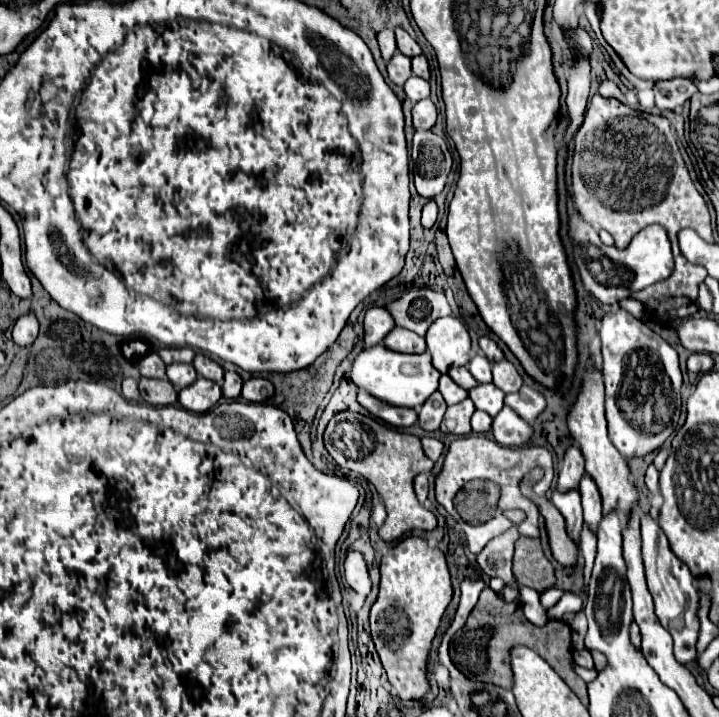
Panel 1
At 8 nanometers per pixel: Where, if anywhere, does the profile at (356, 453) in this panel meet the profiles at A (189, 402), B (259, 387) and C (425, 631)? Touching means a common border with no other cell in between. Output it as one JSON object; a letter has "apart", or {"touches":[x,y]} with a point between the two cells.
{"A":"apart","B":"apart","C":{"touches":[406,535]}}

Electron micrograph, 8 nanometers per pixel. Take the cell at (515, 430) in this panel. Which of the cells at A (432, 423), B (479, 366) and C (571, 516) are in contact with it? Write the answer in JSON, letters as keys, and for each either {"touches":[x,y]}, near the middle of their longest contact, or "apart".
{"A":"apart","B":"apart","C":"apart"}

